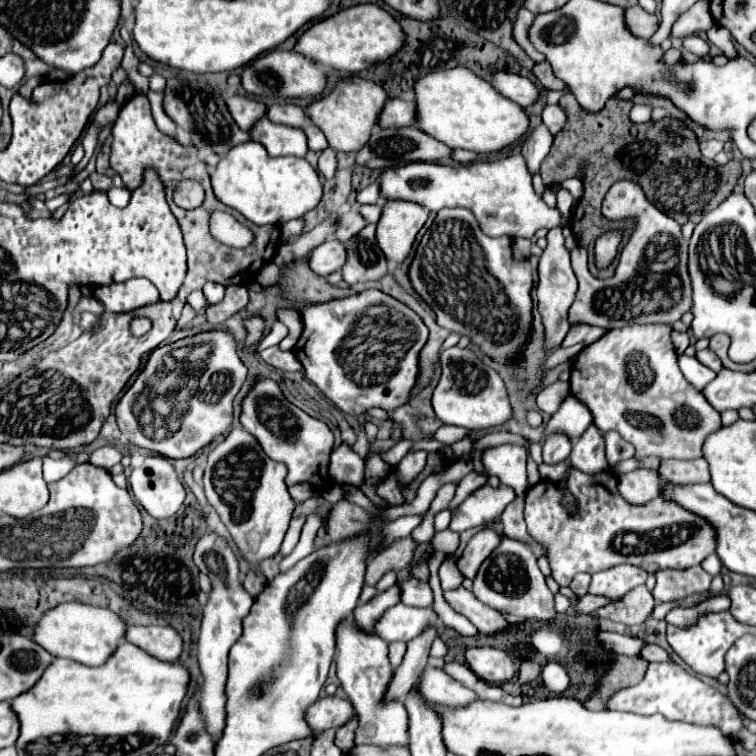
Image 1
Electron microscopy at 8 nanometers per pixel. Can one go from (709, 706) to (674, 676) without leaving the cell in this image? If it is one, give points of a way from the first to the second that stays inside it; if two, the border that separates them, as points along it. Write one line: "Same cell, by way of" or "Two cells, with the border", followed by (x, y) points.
Same cell, by way of (688, 693)

